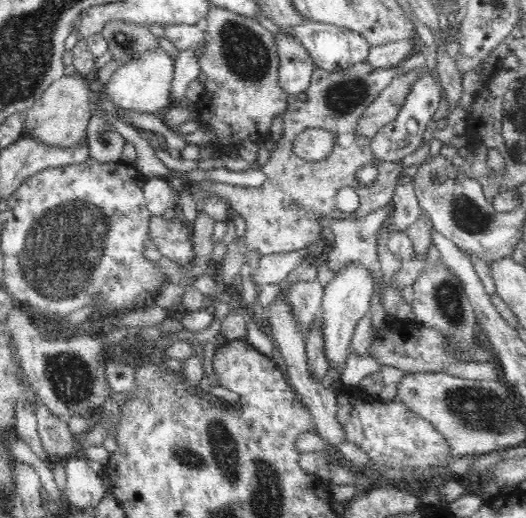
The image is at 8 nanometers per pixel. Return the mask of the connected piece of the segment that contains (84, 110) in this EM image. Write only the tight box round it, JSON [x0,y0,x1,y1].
[24,72,95,149]

